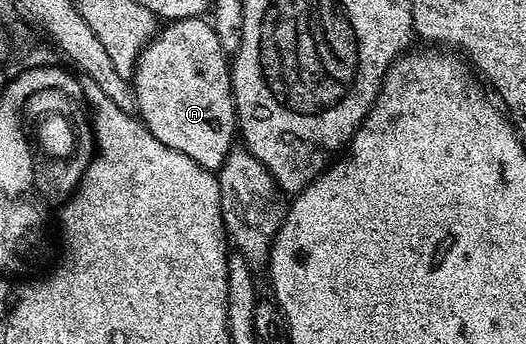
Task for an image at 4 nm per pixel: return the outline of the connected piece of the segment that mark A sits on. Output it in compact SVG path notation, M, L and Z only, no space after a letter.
M201 17L168 22L141 50L131 84L137 96L136 112L145 128L167 147L187 155L204 169L217 171L234 148L233 135L238 132L237 109L233 105L233 88L229 82L230 66L212 24Z

